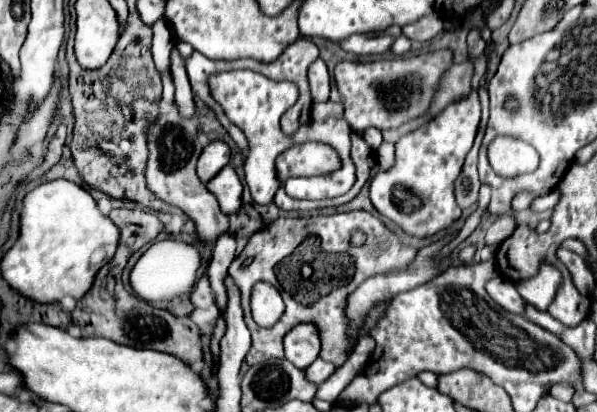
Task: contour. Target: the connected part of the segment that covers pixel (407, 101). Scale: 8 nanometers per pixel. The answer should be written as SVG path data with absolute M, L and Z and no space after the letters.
M439 49L417 57L391 61L383 59L373 63L339 63L335 67L335 83L345 105L345 119L349 121L349 125L355 125L359 133L363 133L369 127L377 127L379 131L395 129L425 115L429 105L433 103L433 95L439 89L439 81L451 67L451 63L451 49Z

